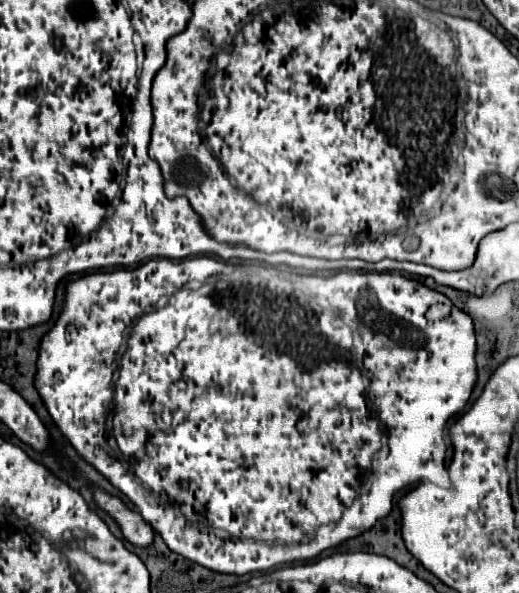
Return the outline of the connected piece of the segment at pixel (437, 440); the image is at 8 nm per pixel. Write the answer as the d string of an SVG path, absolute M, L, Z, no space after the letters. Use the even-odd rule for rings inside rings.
M197 256L197 258L189 258L189 260L181 260L181 262L173 262L172 259L170 260L168 258L157 258L157 260L149 260L149 262L141 264L141 266L137 266L137 268L133 268L133 270L123 270L123 268L121 268L121 270L113 270L113 272L93 272L93 274L85 274L85 276L81 276L81 278L77 278L77 280L71 280L71 282L67 282L67 286L65 286L65 300L63 300L63 306L61 306L61 314L59 314L57 322L53 324L53 328L51 328L47 334L43 334L41 344L39 344L39 356L37 356L35 388L37 388L39 396L41 396L41 400L43 400L45 408L47 408L47 412L51 414L53 422L57 424L59 432L71 442L71 446L77 450L77 454L79 454L85 462L89 462L97 472L101 472L103 476L107 476L109 482L111 482L113 486L117 486L117 488L129 498L129 502L139 510L139 514L141 514L143 520L153 528L153 532L159 534L159 536L163 538L163 542L171 548L171 552L181 554L181 556L187 556L187 560L193 560L193 562L201 564L203 568L209 568L209 570L221 572L221 574L243 576L243 574L247 574L247 572L249 572L249 574L253 574L253 572L267 572L267 570L273 570L273 568L277 568L277 566L281 566L281 564L291 564L291 562L315 558L317 554L323 552L323 548L339 546L341 542L345 542L345 540L349 540L349 538L355 538L355 536L361 536L363 532L371 530L371 528L375 526L375 522L381 520L381 516L387 518L387 516L391 514L391 510L393 510L393 496L395 496L399 490L409 488L413 482L419 482L419 480L431 480L431 482L433 482L433 480L443 480L443 488L449 488L449 484L447 484L447 482L449 482L449 474L447 474L447 468L445 468L447 444L445 444L445 440L443 440L443 428L445 428L445 424L449 422L451 416L459 414L459 412L467 406L467 402L469 402L469 398L471 398L471 394L473 394L473 388L475 388L475 384L477 384L477 362L475 362L477 340L475 340L475 326L473 326L473 320L471 320L469 314L465 314L463 310L459 310L457 306L453 306L453 302L451 302L447 296L443 296L441 292L437 292L437 290L433 290L433 288L421 284L419 280L405 278L405 276L401 276L399 272L355 272L355 274L353 274L353 272L339 272L339 274L335 274L335 276L323 278L323 276L291 274L291 272L285 272L285 270L279 270L279 268L273 268L273 266L263 266L263 264L229 264L229 274L221 276L219 280L209 280L209 282L201 284L199 288L183 288L183 286L186 286L189 282L193 282L193 280L201 282L201 276L213 276L213 274L217 274L217 272L225 272L225 262L219 262L219 260L209 258L209 256ZM167 296L169 296L169 300L167 300L161 308L149 310L149 304L143 306L143 304L145 304L143 298L149 298L147 302L151 302L151 306L157 306L157 304L159 304L161 300L165 300ZM317 304L325 304L325 306L329 306L329 308L337 308L339 316L341 316L349 326L337 316L337 312L329 312L329 310L321 310L321 312L319 312L321 306L317 306ZM137 316L139 316L139 320L131 326L131 330L129 330L129 334L127 334L127 350L121 355L118 378L114 381L115 386L113 392L113 372L115 372L115 368L113 368L113 356L119 352L119 346L121 346L121 342L123 342L125 330L129 328L129 322L135 320ZM351 326L355 326L355 328L359 330L359 336L365 340L365 368L367 368L367 378L365 378L365 368L363 368L363 366L355 366L355 362L353 362L353 336L355 336L355 332L353 332ZM109 408L111 408L111 414L113 414L113 436L115 436L115 442L117 442L119 456L121 456L121 460L125 460L125 462L129 464L129 468L133 468L133 474L135 474L137 478L129 472L129 468L127 468L125 464L121 464L121 462L115 460L113 450L107 446L105 432L103 432L103 424L105 424L105 418L107 418L107 414L109 414ZM365 496L381 498L381 500L379 500L379 504L365 504Z

